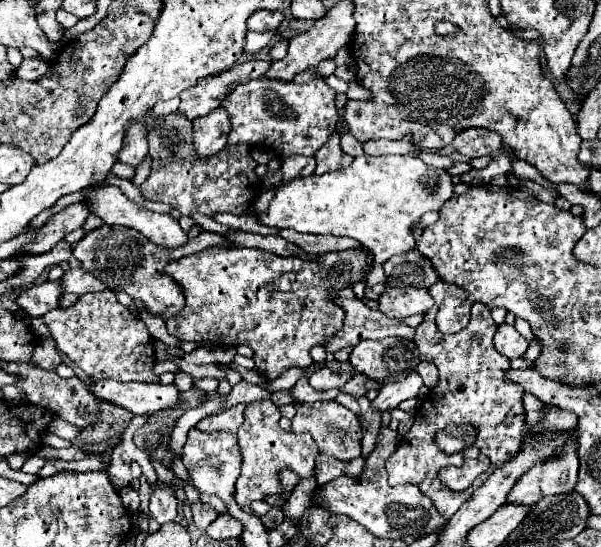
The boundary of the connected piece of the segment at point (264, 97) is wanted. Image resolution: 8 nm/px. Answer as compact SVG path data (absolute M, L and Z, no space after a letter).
M330 58L320 62L314 74L300 72L290 82L260 78L236 86L220 104L228 112L232 124L232 130L228 134L228 146L260 146L272 150L272 154L280 160L294 154L314 156L328 140L328 134L338 128L340 120L340 114L334 106L336 92L318 78L324 74L328 76L334 70L336 62L334 58Z

